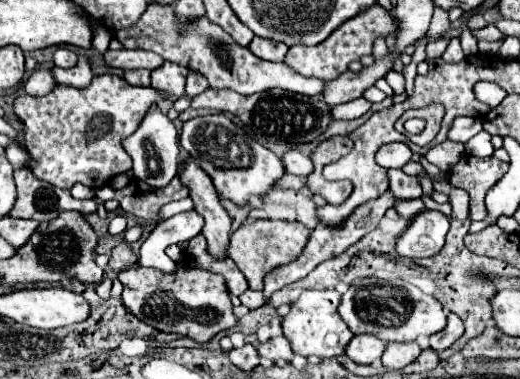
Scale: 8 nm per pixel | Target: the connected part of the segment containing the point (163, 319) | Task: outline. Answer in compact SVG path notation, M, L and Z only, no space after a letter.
M131 266L121 270L117 278L123 284L123 304L127 310L157 330L177 332L197 342L207 342L217 332L237 324L227 286L217 274L191 266L177 266L177 272L167 276L155 268Z

